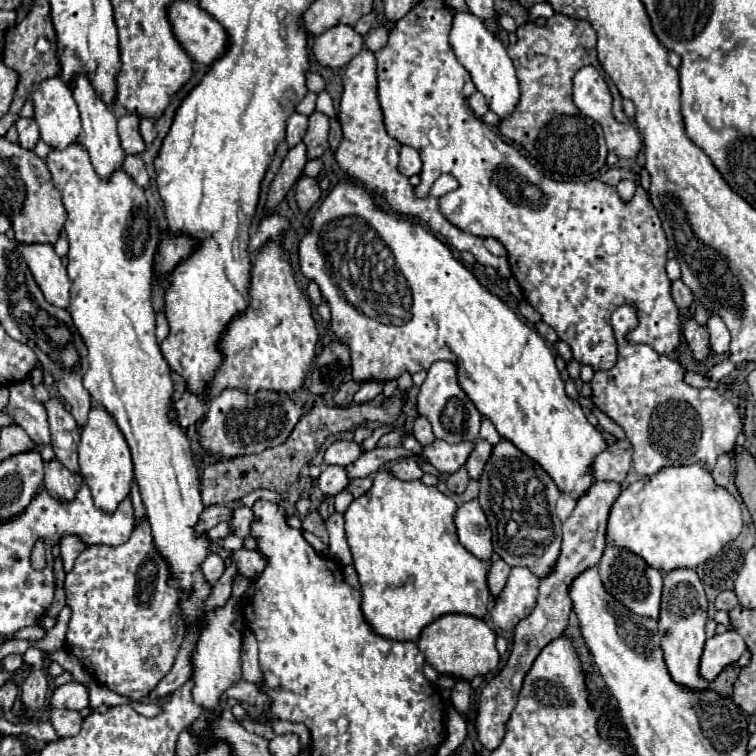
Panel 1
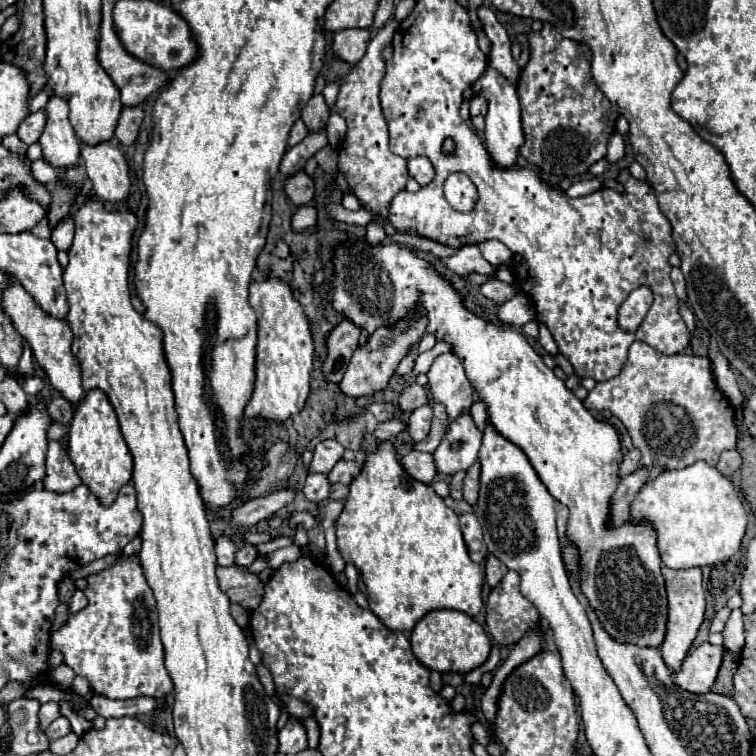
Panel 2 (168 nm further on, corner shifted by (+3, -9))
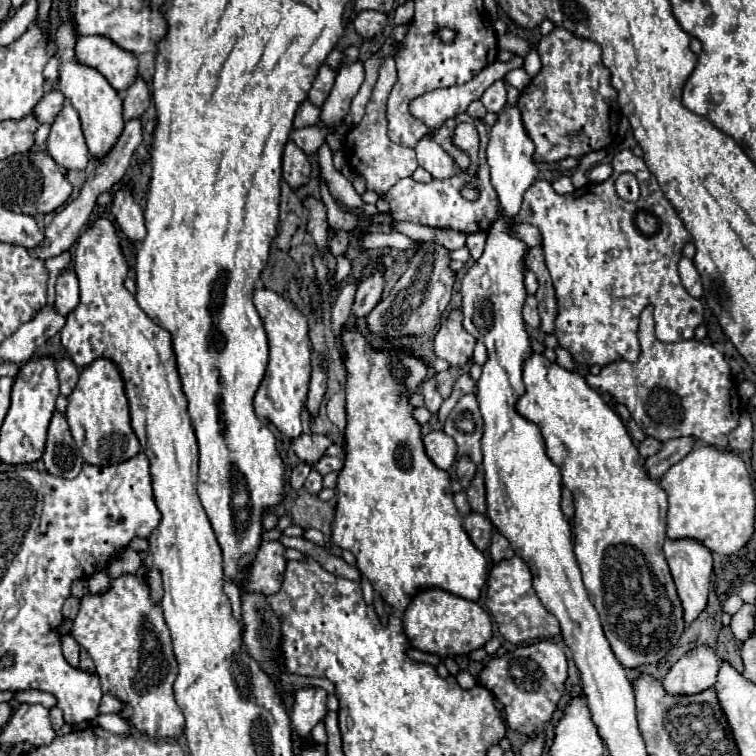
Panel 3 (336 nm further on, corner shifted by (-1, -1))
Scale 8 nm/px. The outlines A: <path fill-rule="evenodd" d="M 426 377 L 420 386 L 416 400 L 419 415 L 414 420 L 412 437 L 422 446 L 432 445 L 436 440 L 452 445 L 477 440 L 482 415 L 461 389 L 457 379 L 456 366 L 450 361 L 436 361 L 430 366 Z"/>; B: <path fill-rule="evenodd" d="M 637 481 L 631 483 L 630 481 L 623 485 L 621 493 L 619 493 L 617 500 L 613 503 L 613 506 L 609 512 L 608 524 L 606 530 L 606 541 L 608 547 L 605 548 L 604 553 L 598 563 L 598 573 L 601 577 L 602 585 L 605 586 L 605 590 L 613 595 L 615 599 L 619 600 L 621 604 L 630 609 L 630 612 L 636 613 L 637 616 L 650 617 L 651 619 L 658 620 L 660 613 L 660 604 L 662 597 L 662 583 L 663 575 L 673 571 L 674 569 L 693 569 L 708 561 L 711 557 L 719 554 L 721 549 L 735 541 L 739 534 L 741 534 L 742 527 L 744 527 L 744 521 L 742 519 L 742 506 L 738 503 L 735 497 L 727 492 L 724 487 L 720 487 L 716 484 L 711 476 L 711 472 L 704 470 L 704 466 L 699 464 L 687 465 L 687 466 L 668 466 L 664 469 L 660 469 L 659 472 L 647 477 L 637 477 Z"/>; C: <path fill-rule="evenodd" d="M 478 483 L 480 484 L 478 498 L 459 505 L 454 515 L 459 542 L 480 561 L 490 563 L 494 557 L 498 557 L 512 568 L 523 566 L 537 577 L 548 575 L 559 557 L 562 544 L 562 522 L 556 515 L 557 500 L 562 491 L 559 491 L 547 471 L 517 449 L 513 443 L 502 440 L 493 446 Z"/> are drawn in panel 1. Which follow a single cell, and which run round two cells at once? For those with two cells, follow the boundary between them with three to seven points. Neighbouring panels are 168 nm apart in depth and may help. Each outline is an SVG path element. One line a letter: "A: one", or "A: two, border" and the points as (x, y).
A: two, border (418, 416), (421, 415), (428, 421), (433, 436), (436, 439)
B: two, border (608, 546), (615, 545), (635, 553), (663, 574)
C: two, border (478, 498), (480, 508), (488, 521), (495, 556)

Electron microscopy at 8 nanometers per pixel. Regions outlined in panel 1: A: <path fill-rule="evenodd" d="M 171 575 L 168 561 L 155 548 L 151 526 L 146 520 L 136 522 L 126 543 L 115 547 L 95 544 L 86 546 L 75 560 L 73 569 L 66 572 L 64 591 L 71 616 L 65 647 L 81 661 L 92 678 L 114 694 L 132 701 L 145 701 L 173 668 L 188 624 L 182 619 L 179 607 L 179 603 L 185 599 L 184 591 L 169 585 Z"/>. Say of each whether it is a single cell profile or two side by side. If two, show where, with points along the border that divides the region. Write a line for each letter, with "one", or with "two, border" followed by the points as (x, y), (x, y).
A: one

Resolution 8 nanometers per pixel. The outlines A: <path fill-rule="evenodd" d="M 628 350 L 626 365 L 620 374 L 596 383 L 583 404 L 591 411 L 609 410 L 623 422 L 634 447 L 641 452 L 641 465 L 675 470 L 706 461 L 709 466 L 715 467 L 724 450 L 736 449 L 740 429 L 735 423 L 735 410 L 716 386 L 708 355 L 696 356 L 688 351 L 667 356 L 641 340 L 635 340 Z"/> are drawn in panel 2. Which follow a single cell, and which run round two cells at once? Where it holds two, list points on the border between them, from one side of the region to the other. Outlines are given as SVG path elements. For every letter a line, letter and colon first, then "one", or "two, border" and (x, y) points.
A: one

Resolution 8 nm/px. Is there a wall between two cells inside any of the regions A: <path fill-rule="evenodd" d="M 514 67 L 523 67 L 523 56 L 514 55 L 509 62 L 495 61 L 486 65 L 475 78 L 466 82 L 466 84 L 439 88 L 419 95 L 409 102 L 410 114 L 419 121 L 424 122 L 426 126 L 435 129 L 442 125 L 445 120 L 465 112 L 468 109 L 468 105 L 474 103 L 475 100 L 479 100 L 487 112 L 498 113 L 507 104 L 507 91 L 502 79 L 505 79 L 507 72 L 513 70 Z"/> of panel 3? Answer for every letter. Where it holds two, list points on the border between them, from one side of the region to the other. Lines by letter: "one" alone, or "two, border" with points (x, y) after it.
A: two, border (501, 79), (494, 81), (481, 94), (479, 101)

